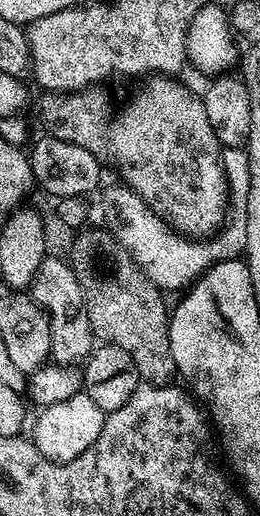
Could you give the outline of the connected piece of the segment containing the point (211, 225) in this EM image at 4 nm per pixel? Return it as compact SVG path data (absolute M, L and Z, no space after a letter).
M154 74L146 79L151 80L144 81L119 112L114 112L109 98L98 86L43 95L46 96L42 100L45 135L84 146L84 150L97 158L99 164L107 169L115 168L118 171L117 179L131 188L139 200L161 216L179 236L197 242L217 237L226 220L226 207L231 207L232 197L222 165L224 149L212 130L212 122L208 122L208 110L204 110L202 96L170 74Z

